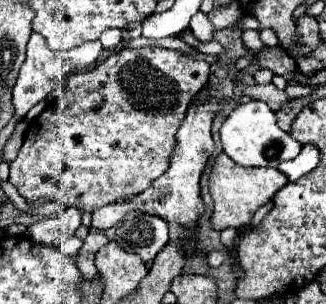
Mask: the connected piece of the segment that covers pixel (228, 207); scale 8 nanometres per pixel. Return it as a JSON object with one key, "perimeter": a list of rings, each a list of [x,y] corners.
{"perimeter":[[[219,153],[215,159],[215,165],[209,175],[209,193],[213,197],[213,213],[211,213],[211,227],[215,231],[223,231],[227,227],[247,227],[251,223],[253,213],[271,201],[271,197],[287,185],[285,175],[281,175],[277,169],[261,167],[261,169],[249,169],[241,167],[235,161],[231,161],[225,153]]]}

